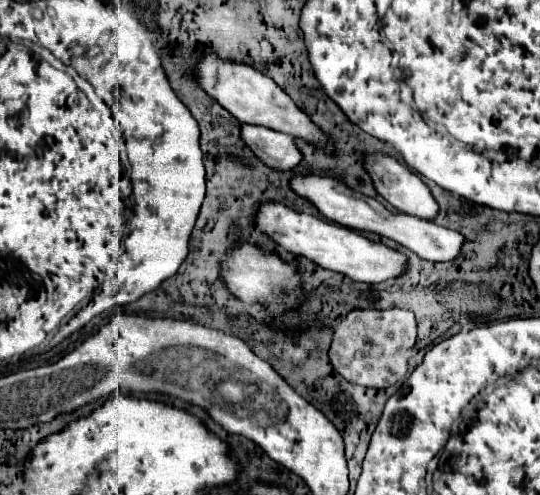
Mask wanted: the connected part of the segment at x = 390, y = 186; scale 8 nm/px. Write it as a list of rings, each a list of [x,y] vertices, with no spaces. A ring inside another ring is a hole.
[[[374,155],[374,157],[368,157],[366,159],[366,169],[368,173],[372,175],[374,179],[374,185],[376,185],[376,191],[390,203],[394,205],[398,211],[402,213],[408,213],[408,215],[416,215],[420,219],[426,219],[426,221],[434,221],[438,217],[438,203],[436,199],[432,197],[430,189],[424,185],[424,181],[410,173],[404,165],[400,165],[396,159],[392,157],[384,157],[384,155]]]

